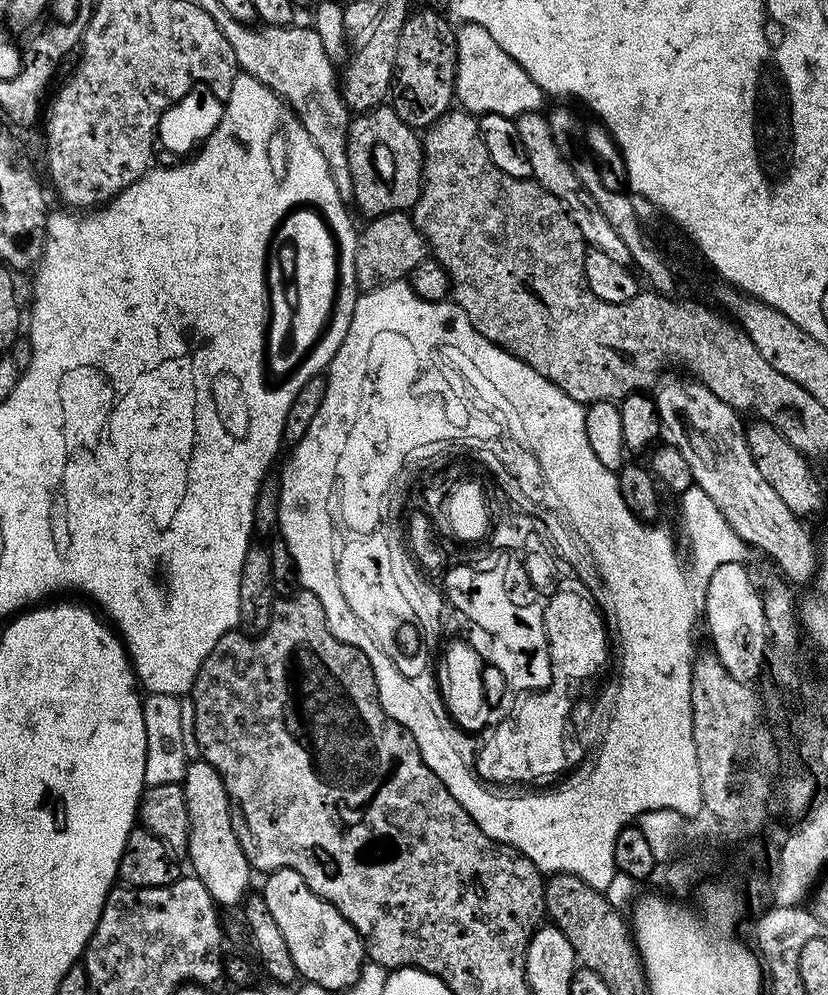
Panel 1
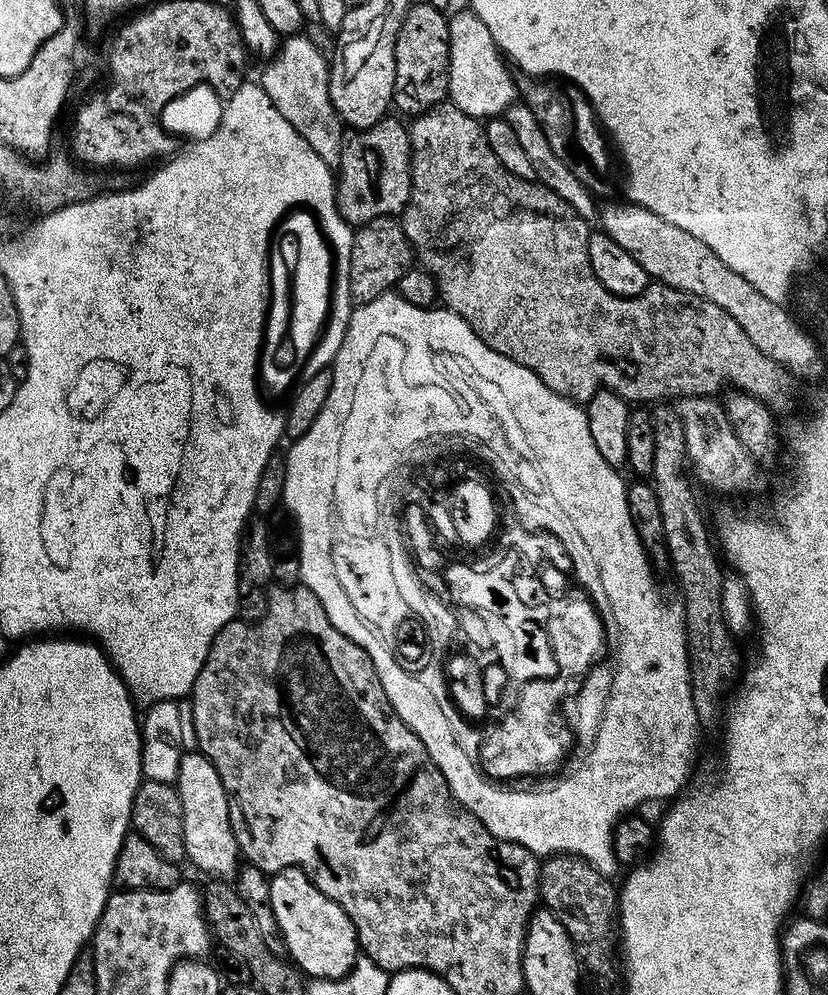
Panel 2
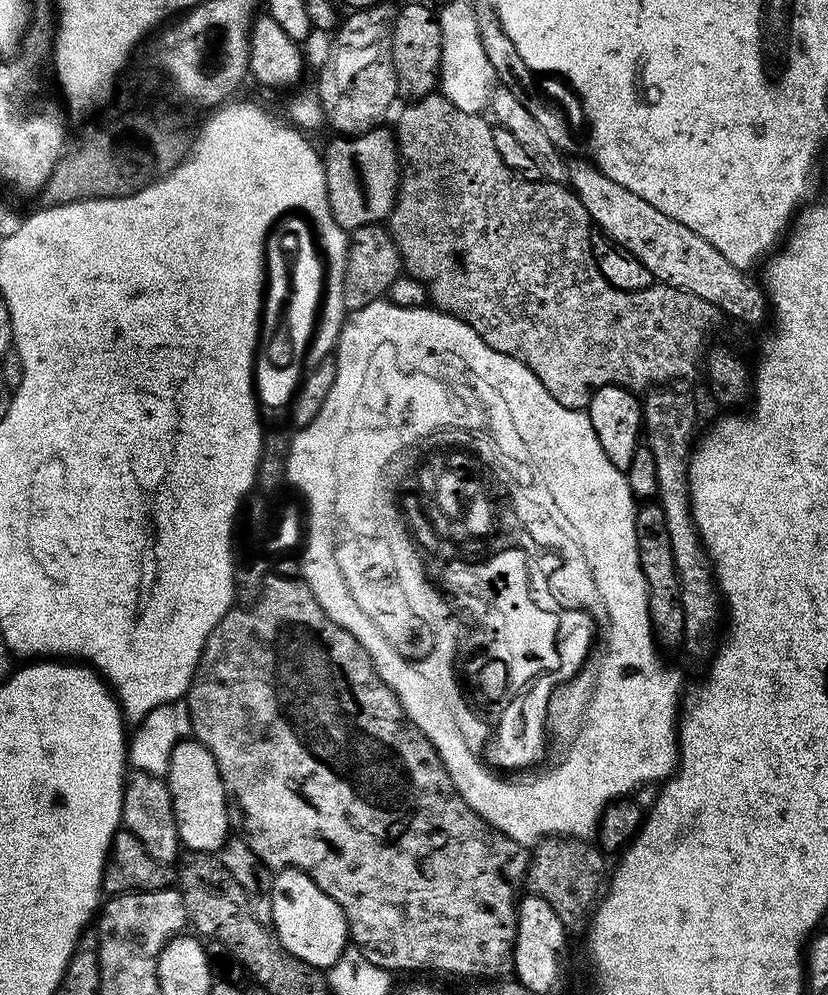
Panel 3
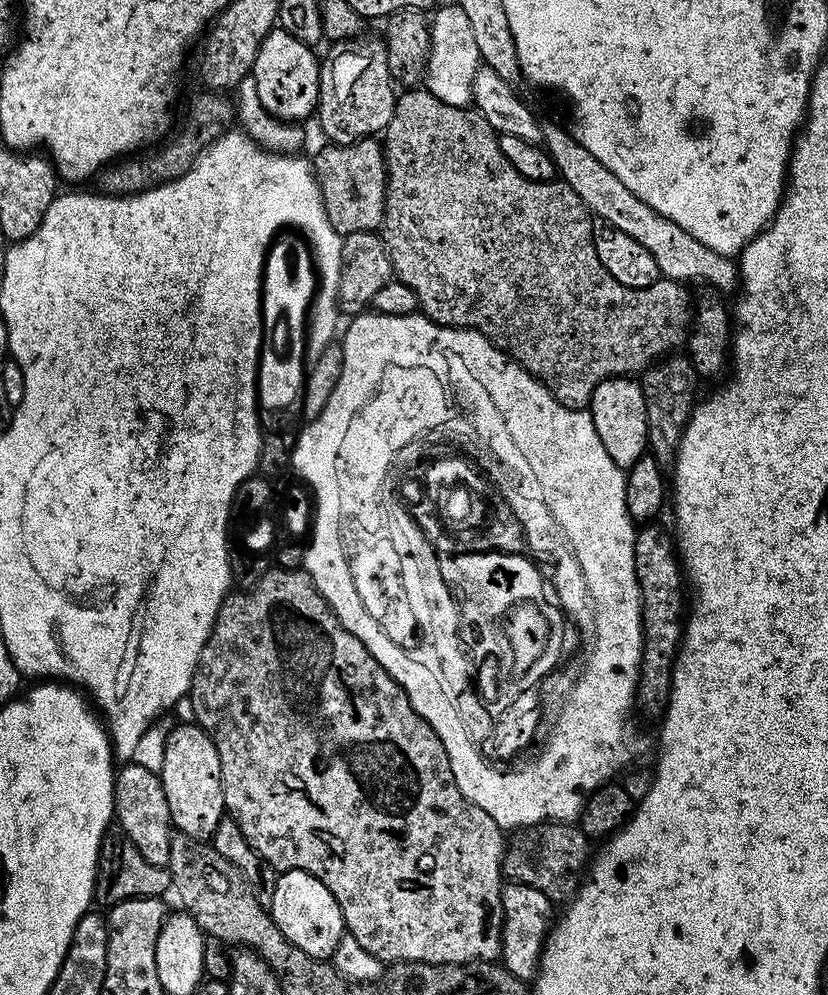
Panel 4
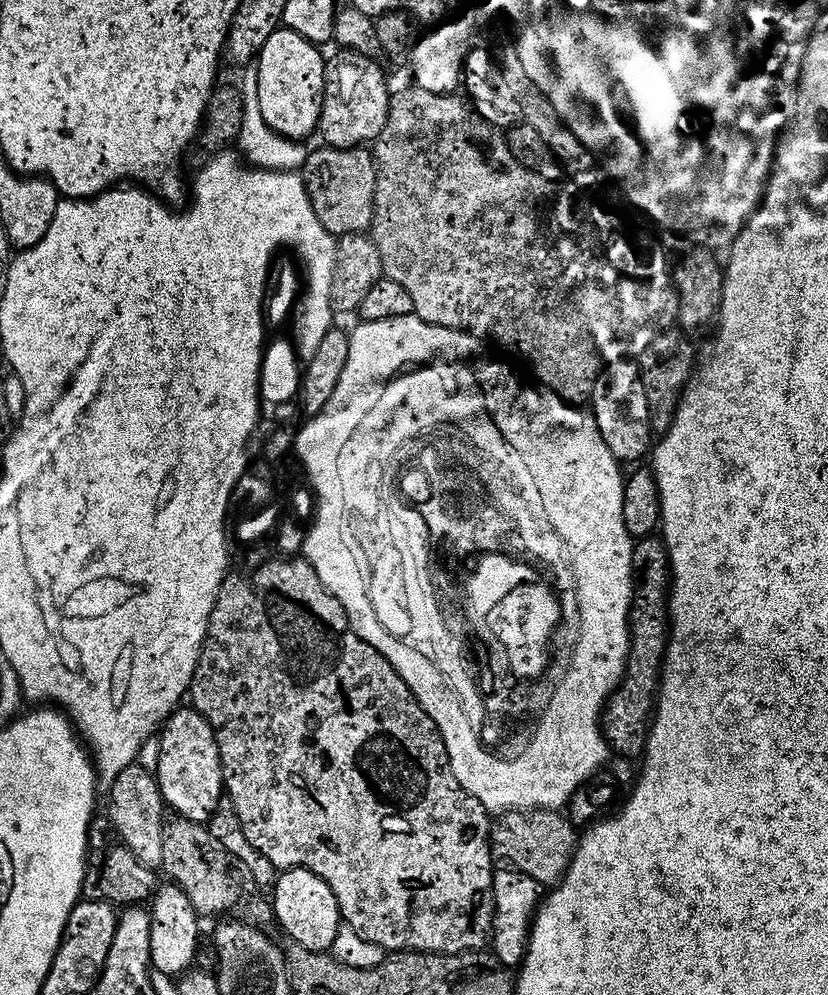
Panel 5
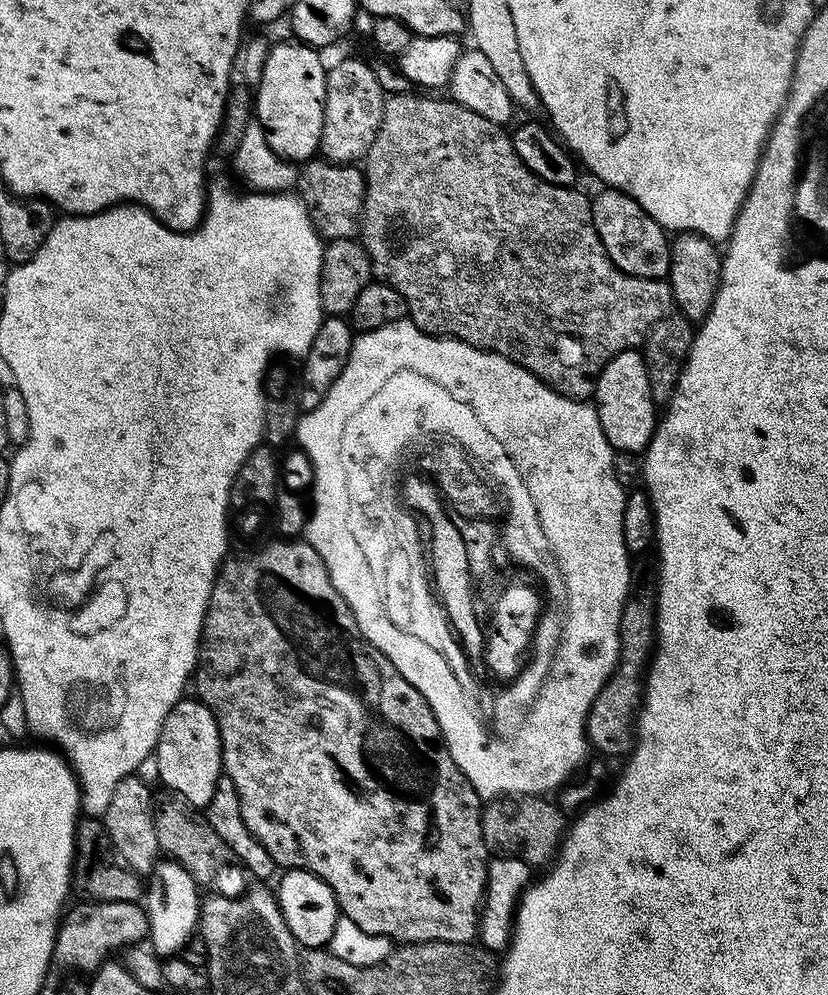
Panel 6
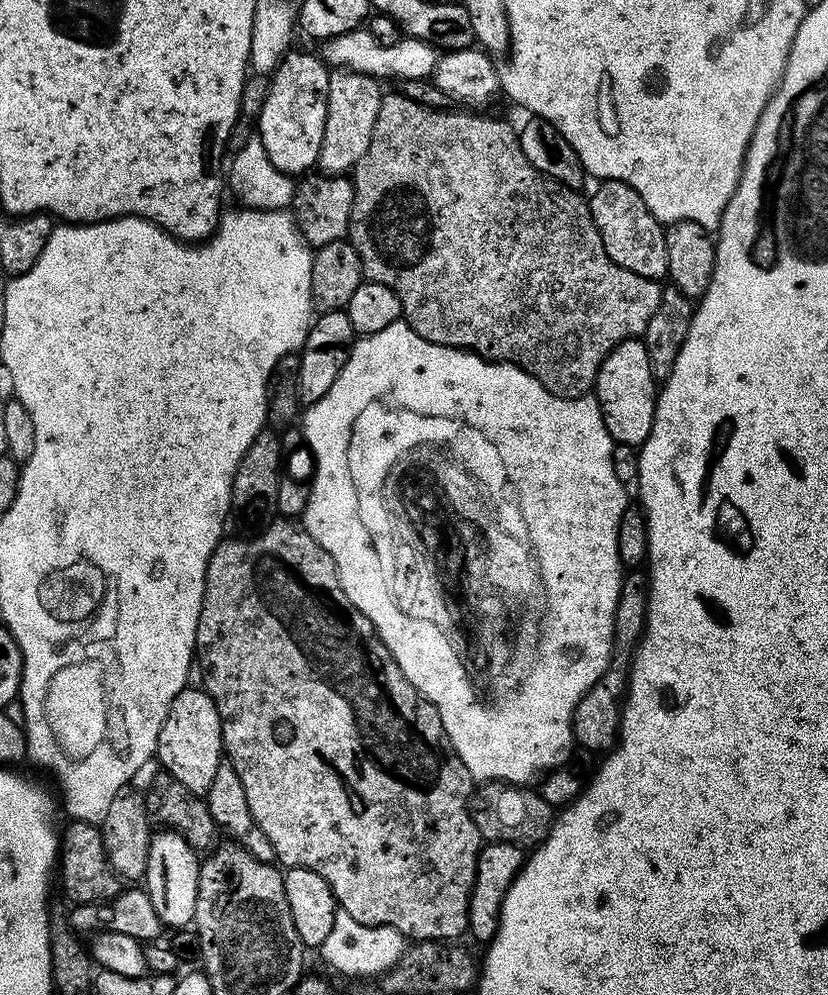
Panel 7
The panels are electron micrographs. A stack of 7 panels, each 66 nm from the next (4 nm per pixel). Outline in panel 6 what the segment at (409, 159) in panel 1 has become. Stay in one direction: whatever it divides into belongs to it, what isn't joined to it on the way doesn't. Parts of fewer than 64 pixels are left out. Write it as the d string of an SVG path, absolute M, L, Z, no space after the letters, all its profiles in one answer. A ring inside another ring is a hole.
M313 158L299 169L296 177L295 191L298 193L300 203L303 204L316 233L325 241L338 238L353 239L360 230L360 215L364 213L364 174L355 163L336 164L333 160Z

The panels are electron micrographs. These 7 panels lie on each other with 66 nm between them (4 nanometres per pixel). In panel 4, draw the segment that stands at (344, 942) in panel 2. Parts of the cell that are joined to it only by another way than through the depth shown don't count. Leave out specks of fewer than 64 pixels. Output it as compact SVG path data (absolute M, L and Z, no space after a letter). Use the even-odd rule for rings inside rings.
M289 868L277 876L280 877L272 888L272 923L284 935L285 940L307 956L313 956L316 960L331 957L339 949L346 932L340 903L334 898L334 894L330 894L328 887L309 872Z

